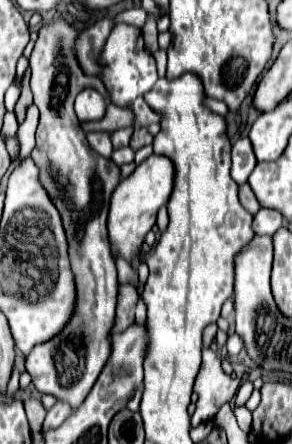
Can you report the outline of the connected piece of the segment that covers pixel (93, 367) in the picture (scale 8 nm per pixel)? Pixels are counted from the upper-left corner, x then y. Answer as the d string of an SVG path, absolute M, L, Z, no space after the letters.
M54 18L50 24L40 28L40 38L30 56L30 86L34 92L34 104L40 110L32 160L40 170L40 184L62 216L68 238L68 258L76 282L76 310L72 314L72 322L68 322L68 326L64 326L64 330L50 342L34 346L24 362L38 392L52 394L74 408L84 402L112 352L110 332L116 318L118 280L116 264L110 256L106 216L110 196L120 182L120 168L110 158L104 158L90 148L80 120L74 114L74 98L82 88L92 86L106 94L102 82L96 76L86 76L76 62L76 32L78 30L62 18Z

